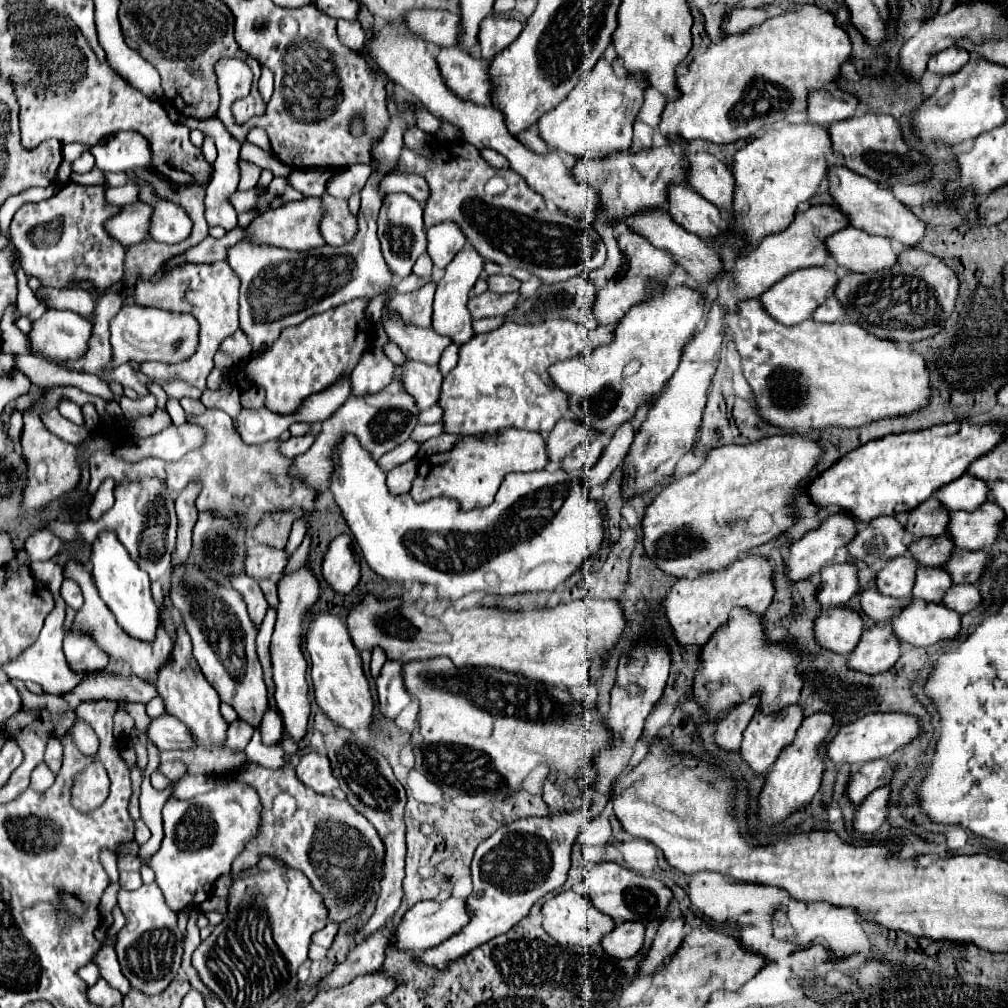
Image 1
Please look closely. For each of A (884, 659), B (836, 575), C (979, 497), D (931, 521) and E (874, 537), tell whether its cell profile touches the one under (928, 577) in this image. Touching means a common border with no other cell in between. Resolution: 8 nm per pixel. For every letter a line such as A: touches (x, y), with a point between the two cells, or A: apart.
A: apart
B: apart
C: apart
D: apart
E: apart

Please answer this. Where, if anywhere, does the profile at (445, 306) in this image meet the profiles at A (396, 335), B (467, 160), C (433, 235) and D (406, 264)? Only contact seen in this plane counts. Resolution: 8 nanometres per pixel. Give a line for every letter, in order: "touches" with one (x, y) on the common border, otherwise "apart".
A: touches (435, 331)
B: touches (478, 252)
C: touches (450, 261)
D: apart

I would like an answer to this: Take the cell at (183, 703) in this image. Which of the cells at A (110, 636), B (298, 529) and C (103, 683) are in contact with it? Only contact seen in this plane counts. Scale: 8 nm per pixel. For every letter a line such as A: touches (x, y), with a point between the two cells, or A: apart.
A: touches (167, 660)
B: apart
C: touches (155, 687)

